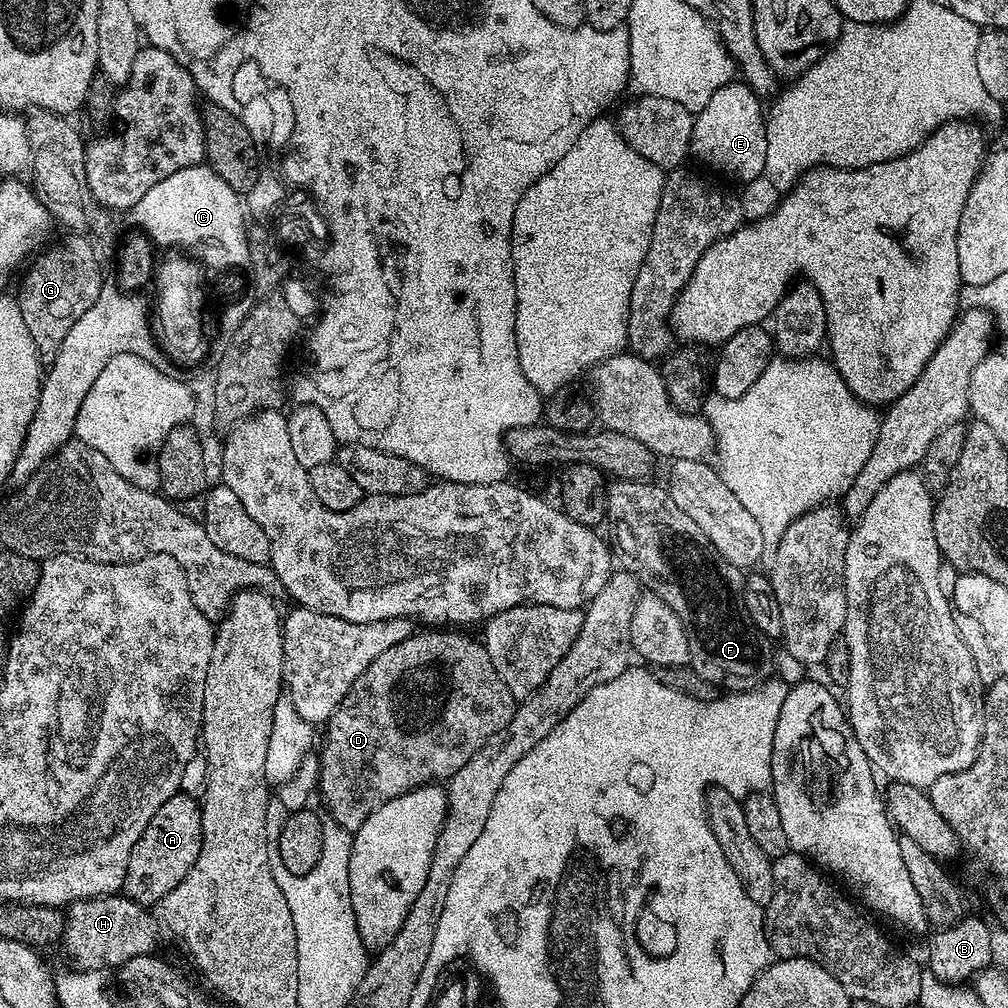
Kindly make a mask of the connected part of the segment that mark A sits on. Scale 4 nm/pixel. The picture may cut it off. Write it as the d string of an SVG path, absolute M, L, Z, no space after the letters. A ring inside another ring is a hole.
M178 791L162 806L150 822L146 822L146 830L142 830L142 838L134 846L130 854L130 862L126 870L126 878L122 889L123 895L141 906L156 906L161 900L190 874L190 866L198 862L198 854L202 850L202 814L201 801L194 796Z

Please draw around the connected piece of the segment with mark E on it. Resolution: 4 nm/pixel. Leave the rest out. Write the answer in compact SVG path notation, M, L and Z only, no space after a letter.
M733 82L714 90L714 94L708 97L701 107L705 108L700 113L697 111L692 121L691 155L697 156L702 163L709 164L716 172L725 172L732 180L747 182L763 177L766 166L767 126L765 124L766 112L764 108L760 109L760 104L762 104L761 97L743 82Z

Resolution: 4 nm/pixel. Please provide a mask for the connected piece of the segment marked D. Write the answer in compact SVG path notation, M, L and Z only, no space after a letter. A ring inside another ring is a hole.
M460 630L424 631L428 632L413 631L411 636L398 642L398 646L390 646L390 650L385 650L379 658L374 658L374 662L370 662L370 666L366 666L366 670L362 670L359 678L352 683L346 698L342 698L338 710L334 710L331 720L326 725L328 733L324 736L324 749L319 749L318 752L320 757L320 787L318 792L321 797L324 795L324 804L328 807L329 814L332 815L329 816L331 823L342 826L350 833L356 833L362 826L362 822L366 822L366 818L370 818L370 814L374 814L374 810L386 806L386 802L390 802L407 792L413 792L415 788L424 788L427 784L451 780L454 774L458 774L458 770L462 770L462 766L466 766L466 762L470 762L470 758L474 758L476 751L491 736L504 729L510 722L510 718L514 718L516 713L518 701L510 694L506 682L502 682L498 670L494 670L494 662L490 662L490 654L477 637L475 640L472 636L463 636L460 633L463 631Z

